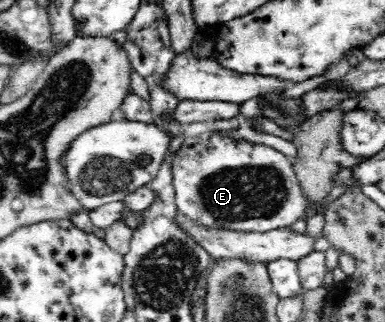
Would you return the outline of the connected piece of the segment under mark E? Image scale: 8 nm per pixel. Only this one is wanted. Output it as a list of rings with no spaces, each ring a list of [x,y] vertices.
[[[194,133],[183,140],[181,148],[170,163],[178,213],[205,229],[233,230],[245,233],[265,233],[291,227],[298,220],[307,220],[316,214],[317,203],[311,203],[301,191],[301,183],[293,170],[293,162],[275,148],[244,139],[235,140],[219,133]]]

